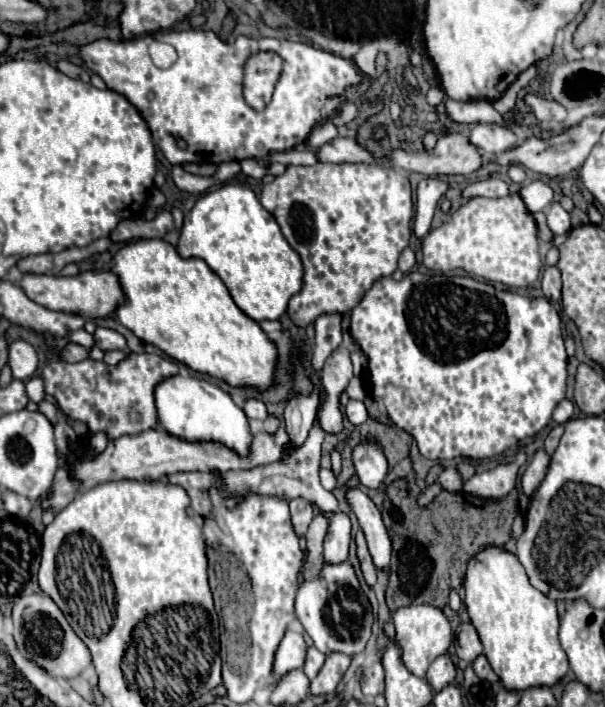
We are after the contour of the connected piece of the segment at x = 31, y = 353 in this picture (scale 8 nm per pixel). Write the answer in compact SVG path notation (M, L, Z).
M14 340L8 346L8 364L12 368L12 376L26 382L38 368L38 354L32 344L24 340Z

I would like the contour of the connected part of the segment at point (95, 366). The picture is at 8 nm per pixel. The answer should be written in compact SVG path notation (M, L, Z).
M130 352L116 366L106 366L96 360L82 360L78 364L62 362L54 358L44 366L42 380L46 394L52 394L58 402L58 408L72 420L80 420L88 426L90 434L104 432L108 440L116 440L126 434L140 434L144 430L158 426L154 388L178 374L178 366L172 360L166 360L158 354L134 354Z

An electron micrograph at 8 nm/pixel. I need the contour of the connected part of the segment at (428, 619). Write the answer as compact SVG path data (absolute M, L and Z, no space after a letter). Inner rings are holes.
M404 606L398 608L392 614L392 622L396 628L396 644L402 650L402 662L408 668L408 672L412 672L418 678L424 678L430 662L434 658L438 658L440 654L446 654L448 646L452 644L452 628L448 618L444 616L442 610L434 608L434 606Z

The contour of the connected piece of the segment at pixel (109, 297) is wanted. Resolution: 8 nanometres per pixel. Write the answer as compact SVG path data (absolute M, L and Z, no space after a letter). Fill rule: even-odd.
M86 270L76 276L38 276L38 274L24 274L20 280L20 286L28 294L30 300L36 304L56 310L56 312L66 312L66 314L80 314L84 318L108 318L120 304L124 304L124 292L120 288L118 276L108 270Z

